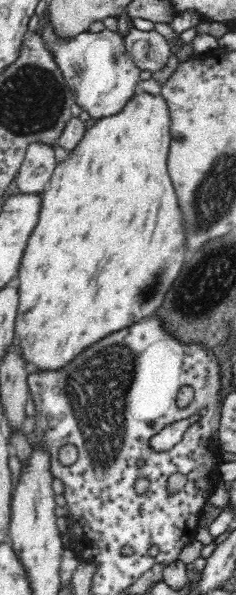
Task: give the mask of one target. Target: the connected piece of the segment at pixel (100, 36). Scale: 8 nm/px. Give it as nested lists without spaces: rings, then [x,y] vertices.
[[[52,21],[46,22],[37,32],[45,43],[45,50],[61,70],[74,103],[95,119],[119,113],[135,94],[141,72],[131,53],[127,52],[125,37],[109,29],[99,33],[88,30],[75,37],[62,37],[56,33]]]

